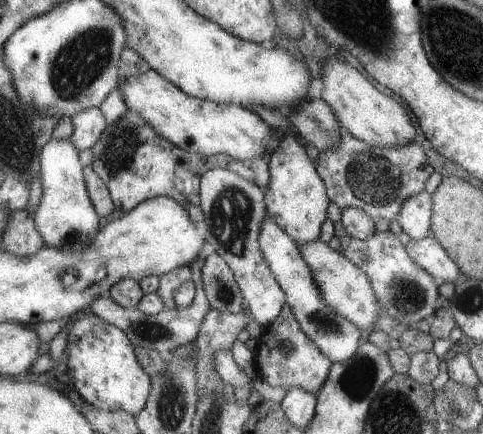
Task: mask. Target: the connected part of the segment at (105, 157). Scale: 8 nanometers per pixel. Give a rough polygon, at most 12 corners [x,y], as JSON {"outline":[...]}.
{"outline":[[128,110],[107,126],[92,166],[115,207],[168,196],[205,221],[201,181],[249,163],[190,153]]}

